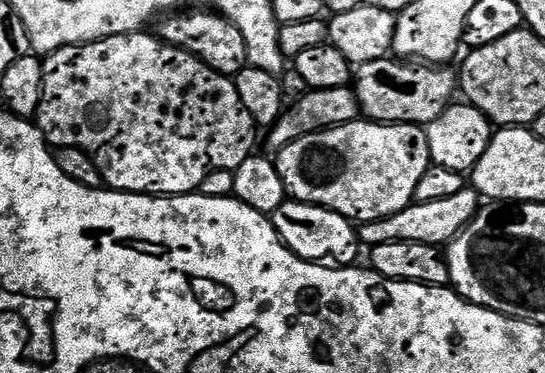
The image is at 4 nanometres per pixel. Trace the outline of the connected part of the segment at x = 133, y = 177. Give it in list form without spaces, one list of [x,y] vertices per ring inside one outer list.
[[[135,32],[133,34],[117,34],[111,38],[101,38],[95,42],[83,42],[81,46],[65,46],[54,54],[45,55],[44,92],[40,96],[40,108],[36,115],[36,125],[51,147],[61,148],[75,146],[84,151],[100,168],[103,183],[109,189],[123,190],[126,194],[152,194],[155,196],[173,196],[176,194],[193,194],[199,189],[204,180],[217,170],[235,170],[244,164],[255,153],[254,141],[260,138],[259,127],[254,125],[248,108],[240,101],[240,92],[236,92],[233,77],[216,72],[208,68],[194,54],[182,50],[178,46],[170,46],[153,33]]]

